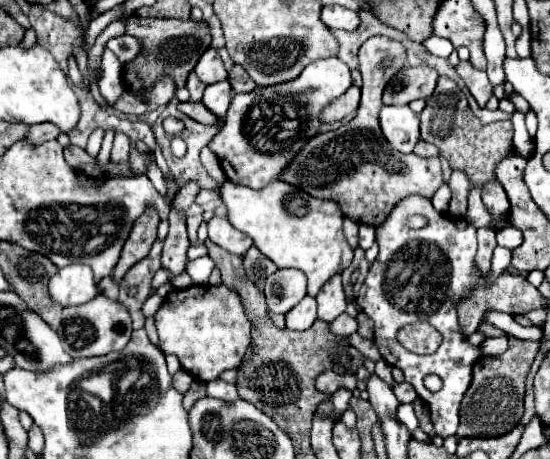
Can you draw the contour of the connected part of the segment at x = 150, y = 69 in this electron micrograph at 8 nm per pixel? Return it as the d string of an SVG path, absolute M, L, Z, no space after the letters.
M129 16L125 20L127 34L135 36L141 42L141 54L127 62L127 86L125 90L133 94L145 94L153 88L153 84L165 76L173 78L175 88L183 88L187 82L187 74L195 68L199 56L209 48L211 34L207 22L193 20L169 20L169 18L141 18Z

